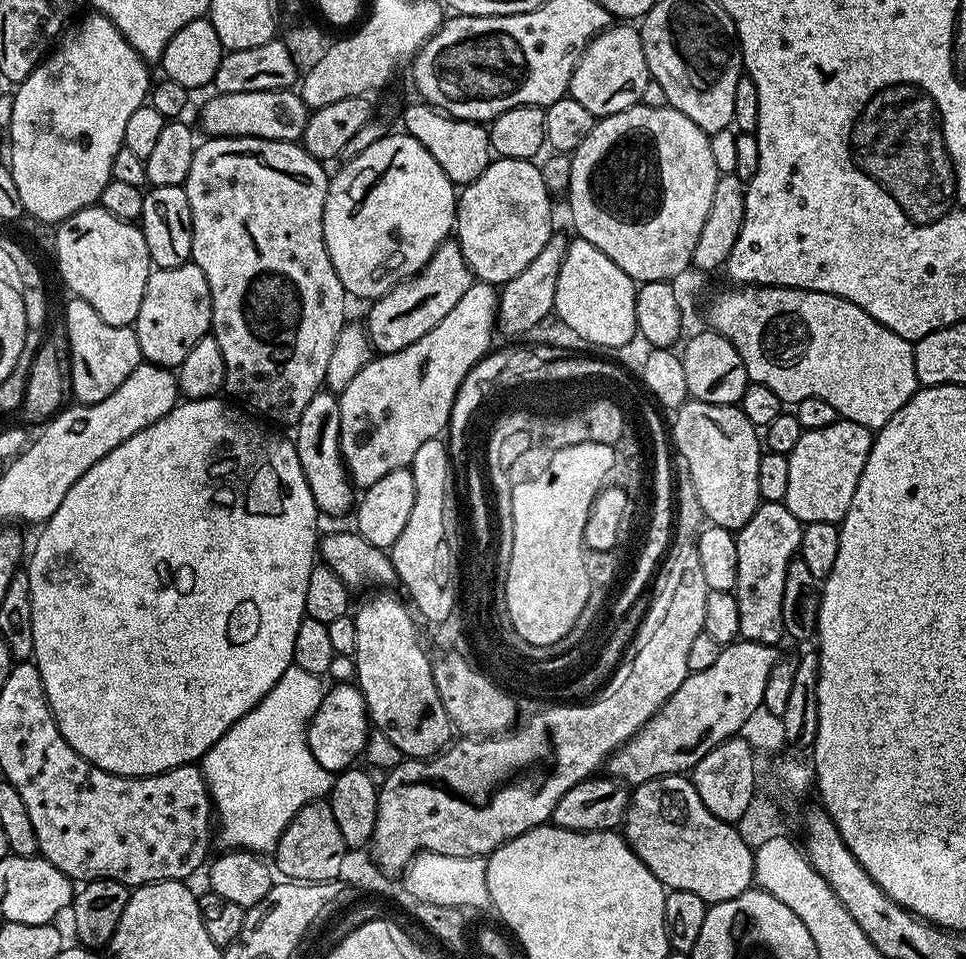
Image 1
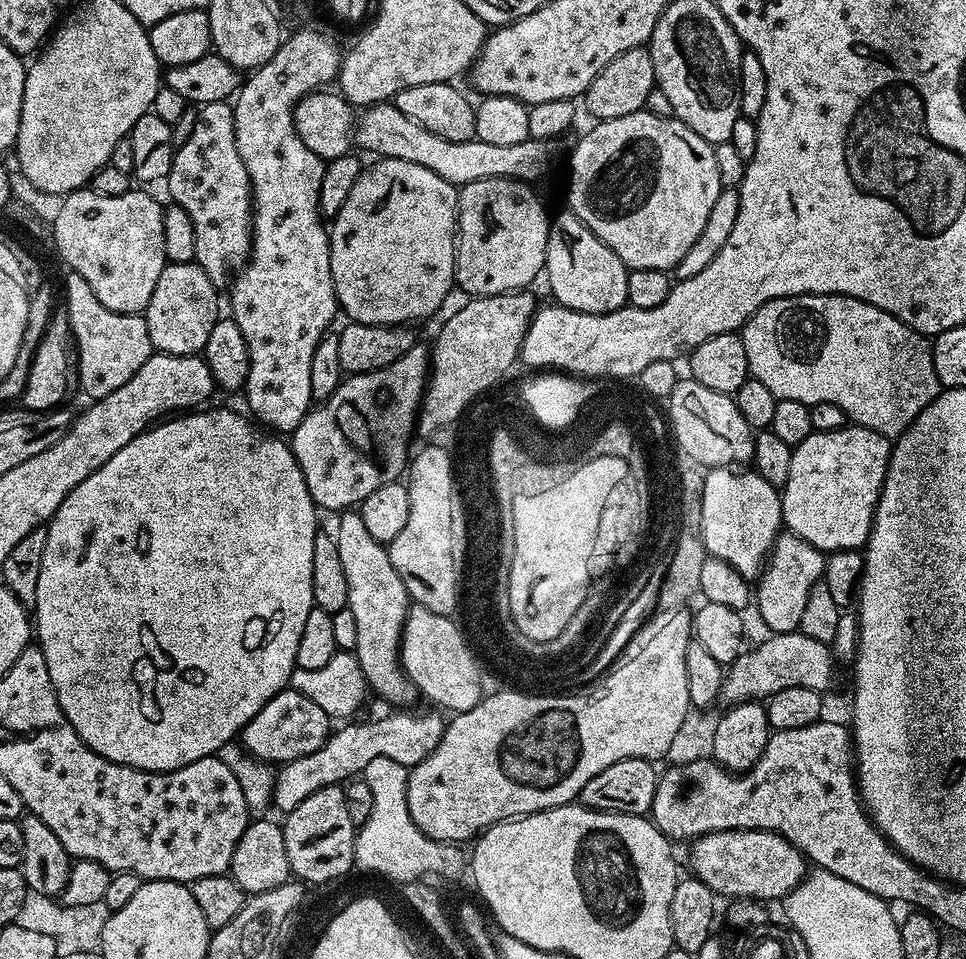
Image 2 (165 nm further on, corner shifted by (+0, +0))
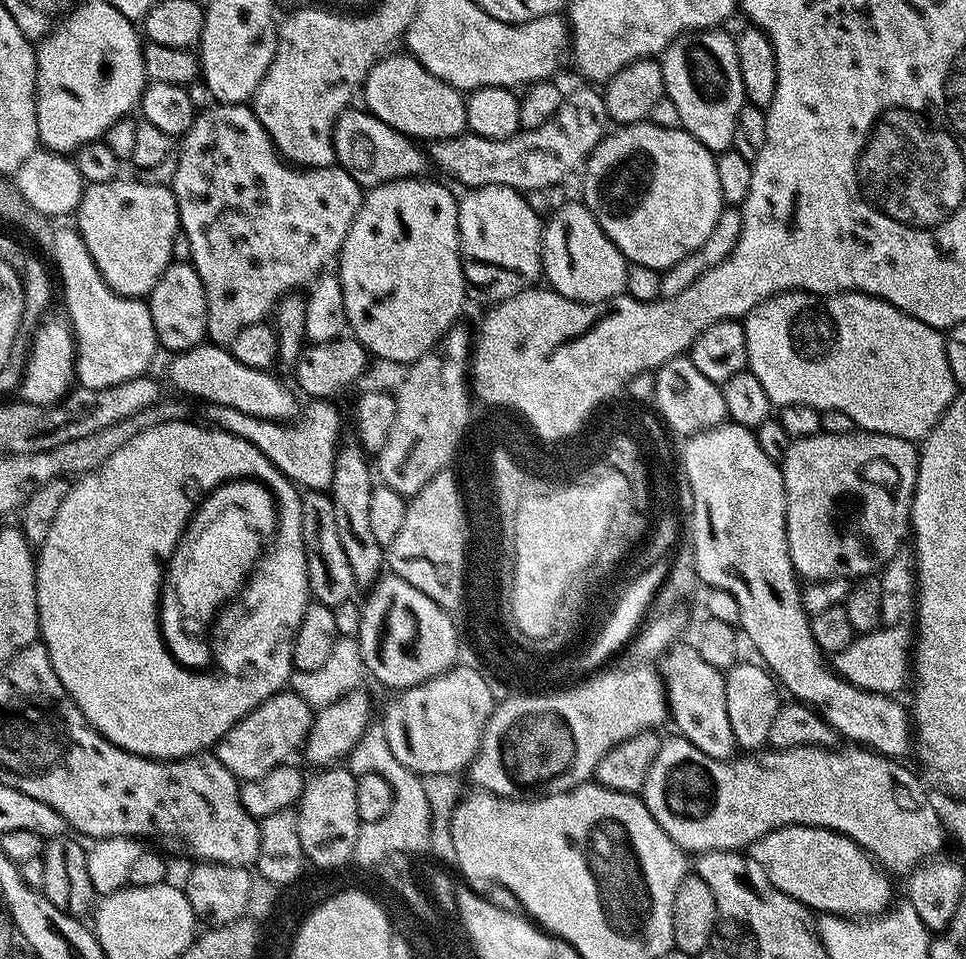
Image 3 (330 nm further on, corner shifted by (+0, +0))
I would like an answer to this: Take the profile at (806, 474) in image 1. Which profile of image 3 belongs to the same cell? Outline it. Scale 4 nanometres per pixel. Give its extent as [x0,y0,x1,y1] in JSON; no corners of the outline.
[782,430,920,582]

